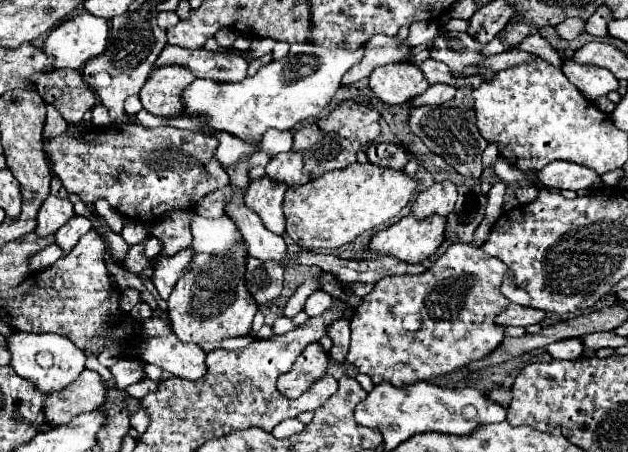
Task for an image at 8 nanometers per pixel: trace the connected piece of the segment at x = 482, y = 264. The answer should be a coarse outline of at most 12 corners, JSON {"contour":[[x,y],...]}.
{"contour":[[450,246],[382,278],[346,362],[406,386],[488,356],[506,266]]}

